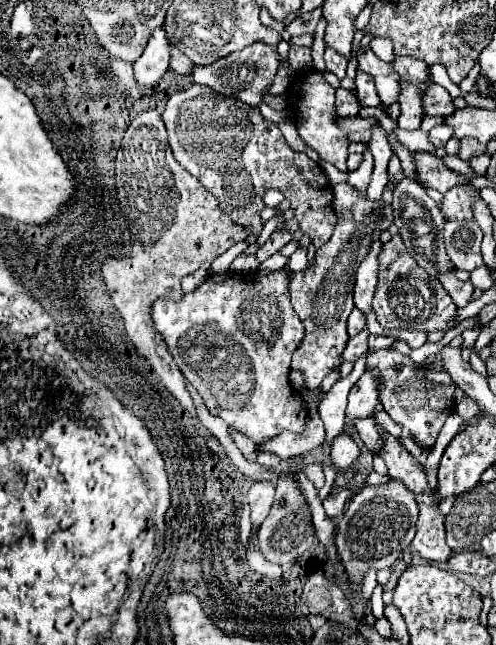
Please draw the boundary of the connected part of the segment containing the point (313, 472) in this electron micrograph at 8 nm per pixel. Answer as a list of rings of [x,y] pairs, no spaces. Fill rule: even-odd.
[[[310,464],[303,468],[305,474],[310,477],[310,481],[314,481],[314,487],[320,489],[324,485],[324,473],[321,464]]]

